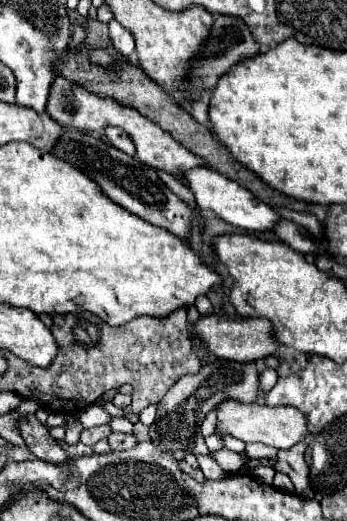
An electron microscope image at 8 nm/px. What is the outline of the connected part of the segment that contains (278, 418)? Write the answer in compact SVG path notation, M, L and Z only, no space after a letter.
M237 400L221 402L217 406L217 428L243 440L245 444L261 442L267 446L283 448L283 450L289 450L293 444L309 438L305 414L301 414L299 410L291 406L267 406L263 402L249 402L249 404L243 404Z

